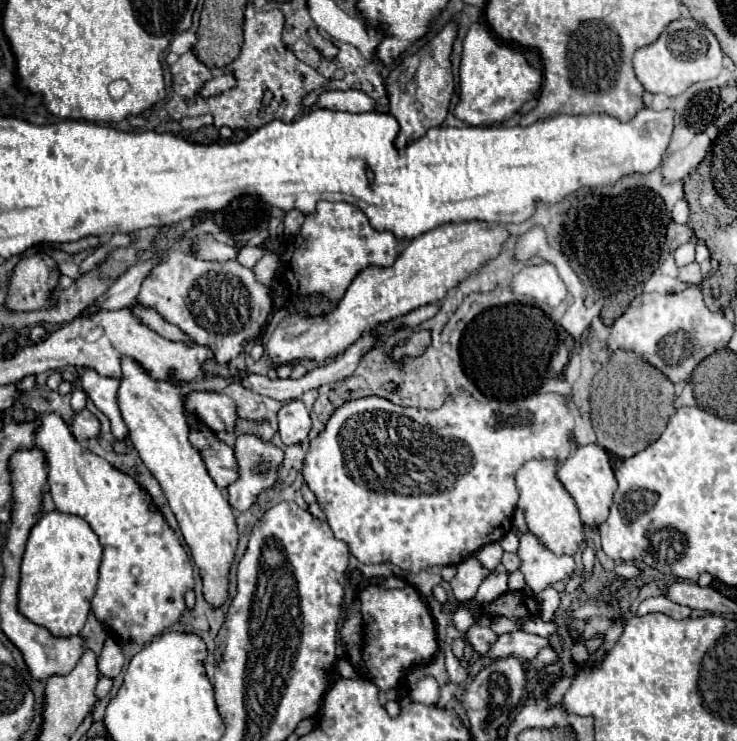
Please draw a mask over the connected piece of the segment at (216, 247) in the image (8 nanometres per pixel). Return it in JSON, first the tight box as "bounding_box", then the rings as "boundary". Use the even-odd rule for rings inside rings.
{"bounding_box":[194,235,236,261],"boundary":[[[202,235],[194,239],[194,249],[202,259],[210,259],[210,261],[236,259],[236,249],[226,243],[218,243],[212,235]]]}

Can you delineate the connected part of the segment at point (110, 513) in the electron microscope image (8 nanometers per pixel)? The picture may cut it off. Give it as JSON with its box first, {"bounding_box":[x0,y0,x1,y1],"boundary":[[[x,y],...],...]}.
{"bounding_box":[14,411,194,643],"boundary":[[[16,411],[14,417],[20,421],[40,421],[40,429],[36,431],[36,447],[46,457],[48,467],[48,485],[50,495],[56,503],[56,509],[60,513],[78,515],[84,521],[90,523],[94,533],[100,537],[100,543],[104,547],[104,557],[100,565],[100,581],[96,595],[92,599],[92,613],[96,621],[102,625],[102,629],[110,635],[116,635],[118,641],[124,643],[150,643],[156,635],[164,633],[170,625],[174,625],[180,615],[184,613],[184,593],[194,587],[194,575],[192,565],[188,561],[186,551],[178,543],[174,531],[166,523],[164,515],[160,511],[150,509],[150,495],[124,471],[112,467],[102,457],[94,455],[88,449],[82,449],[82,445],[72,437],[68,425],[54,413],[36,417],[32,411],[20,413]]]}

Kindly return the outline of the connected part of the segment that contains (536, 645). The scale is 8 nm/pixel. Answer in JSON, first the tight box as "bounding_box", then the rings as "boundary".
{"bounding_box":[488,631,550,659],"boundary":[[[514,631],[500,635],[498,641],[492,645],[488,651],[488,657],[518,657],[518,659],[534,659],[544,647],[550,645],[550,639],[524,633],[524,631]]]}

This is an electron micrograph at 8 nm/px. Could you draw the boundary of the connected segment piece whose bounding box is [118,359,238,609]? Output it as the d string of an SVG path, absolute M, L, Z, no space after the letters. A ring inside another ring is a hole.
M132 359L122 361L122 373L124 377L120 379L118 405L122 411L124 423L128 427L130 441L140 453L144 465L158 479L166 495L166 501L172 513L176 515L184 541L190 547L192 559L200 571L202 595L206 603L218 609L228 599L228 571L234 563L234 555L238 547L236 515L228 503L226 493L216 487L198 451L188 441L188 421L184 415L182 401L184 401L184 393L220 391L234 383L236 377L213 377L175 385L170 381L150 379L148 373L140 369L140 365L136 365Z

